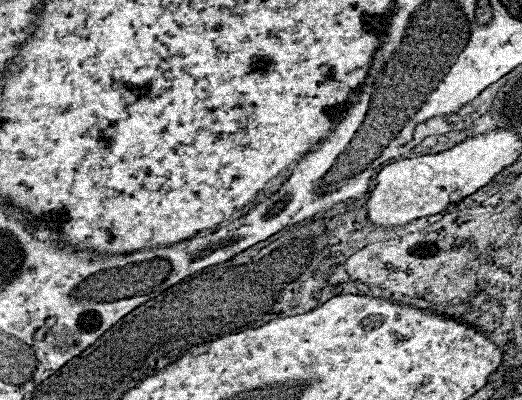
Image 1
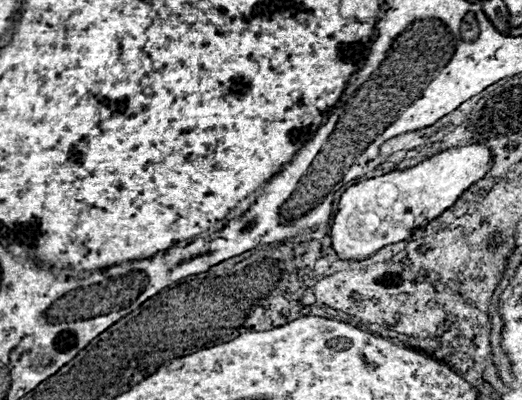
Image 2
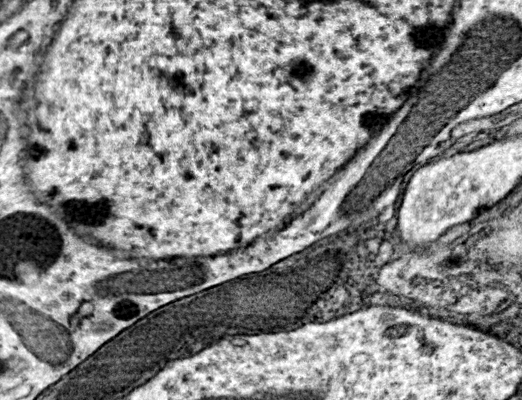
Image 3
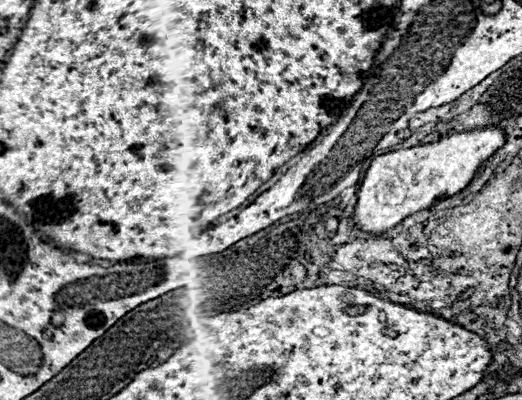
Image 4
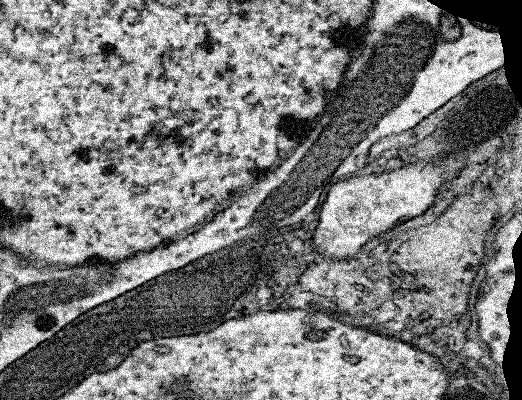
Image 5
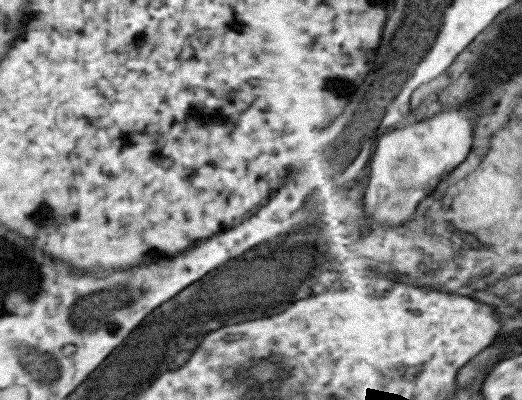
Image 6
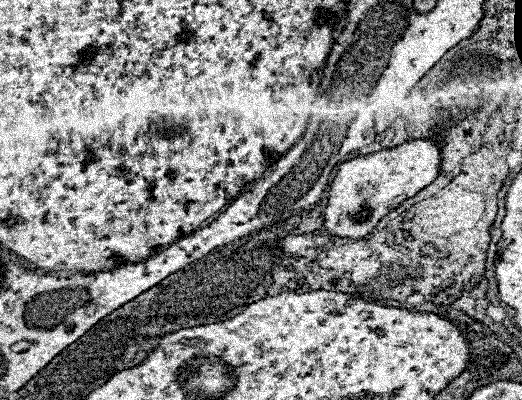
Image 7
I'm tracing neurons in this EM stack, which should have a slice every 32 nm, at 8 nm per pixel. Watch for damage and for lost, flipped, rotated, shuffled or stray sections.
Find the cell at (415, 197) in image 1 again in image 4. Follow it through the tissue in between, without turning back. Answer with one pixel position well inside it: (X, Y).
(415, 179)

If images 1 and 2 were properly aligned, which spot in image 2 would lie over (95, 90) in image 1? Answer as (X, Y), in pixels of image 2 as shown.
(70, 103)

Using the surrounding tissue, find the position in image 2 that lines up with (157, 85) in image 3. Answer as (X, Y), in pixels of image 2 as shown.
(95, 110)

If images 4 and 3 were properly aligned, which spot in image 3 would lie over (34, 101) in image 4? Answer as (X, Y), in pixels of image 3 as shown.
(72, 91)

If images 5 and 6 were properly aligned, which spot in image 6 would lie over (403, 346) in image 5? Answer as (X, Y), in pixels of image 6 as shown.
(462, 299)

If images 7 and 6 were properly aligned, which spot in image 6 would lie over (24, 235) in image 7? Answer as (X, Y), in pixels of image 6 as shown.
(55, 232)

